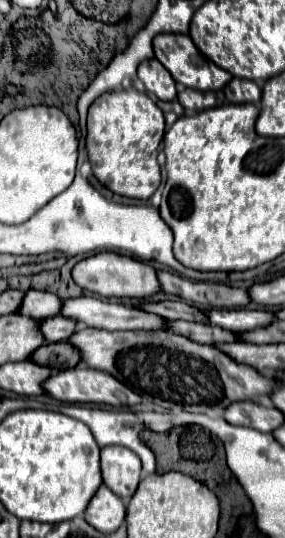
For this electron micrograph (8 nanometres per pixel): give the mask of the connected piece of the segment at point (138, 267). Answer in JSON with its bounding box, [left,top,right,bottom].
[73,252,161,298]

